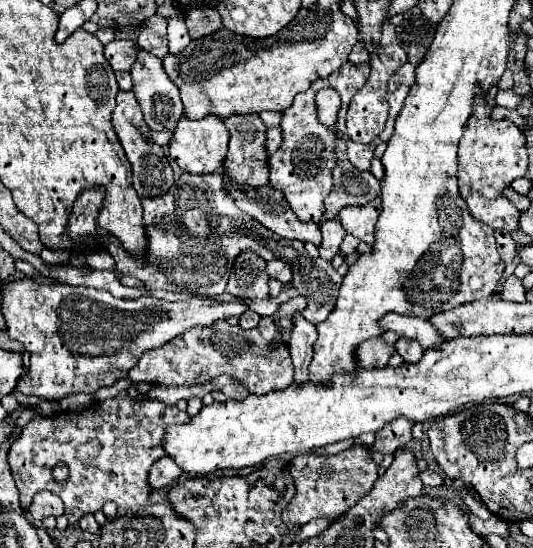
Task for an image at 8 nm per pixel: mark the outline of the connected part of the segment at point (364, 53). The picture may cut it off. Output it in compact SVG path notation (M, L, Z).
M357 43L349 54L348 61L359 65L362 62L369 62L369 58L369 52L366 50L365 45L363 46L361 43Z

